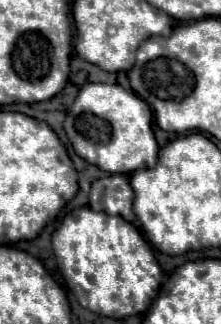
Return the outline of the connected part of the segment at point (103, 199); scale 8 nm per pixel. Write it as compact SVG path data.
M121 174L93 182L89 200L91 200L89 206L95 212L117 214L117 216L123 216L131 224L137 222L131 210L131 186L129 186L129 180Z

